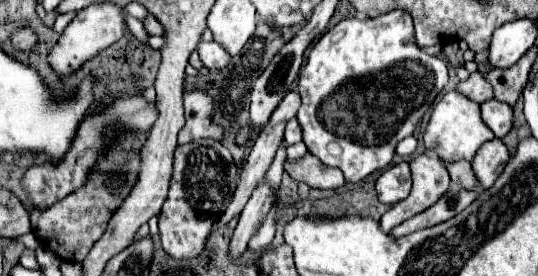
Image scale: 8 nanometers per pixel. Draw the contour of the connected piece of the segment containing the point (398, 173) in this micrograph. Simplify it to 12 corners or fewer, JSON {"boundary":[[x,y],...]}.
{"boundary":[[409,164],[387,168],[377,178],[377,198],[387,206],[411,190]]}

